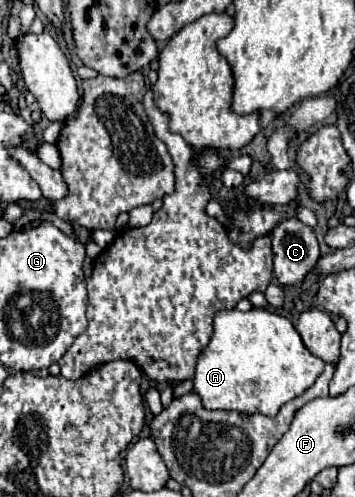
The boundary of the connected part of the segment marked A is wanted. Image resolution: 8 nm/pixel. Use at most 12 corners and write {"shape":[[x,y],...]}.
{"shape":[[215,313],[193,393],[275,417],[325,363],[287,317]]}

